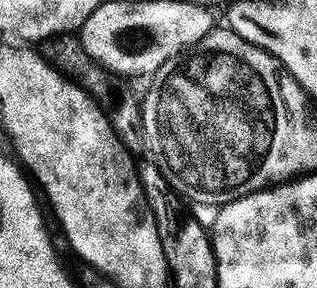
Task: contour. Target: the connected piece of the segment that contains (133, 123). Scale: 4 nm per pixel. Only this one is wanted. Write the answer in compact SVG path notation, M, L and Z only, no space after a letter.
M75 33L55 34L52 38L46 38L38 46L41 56L54 67L58 73L76 82L88 95L102 108L102 112L110 120L114 132L122 140L122 144L130 152L136 152L144 146L144 121L142 120L142 102L130 87L125 79L107 70L98 60L94 60L86 52L86 48L80 43Z

